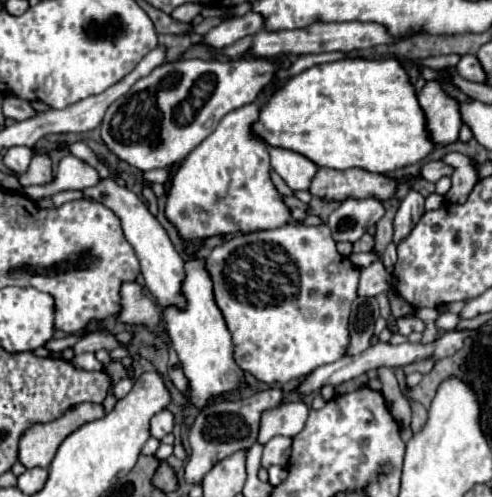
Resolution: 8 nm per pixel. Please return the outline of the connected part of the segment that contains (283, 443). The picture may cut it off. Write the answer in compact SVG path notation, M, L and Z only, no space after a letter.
M273 437L263 449L261 465L265 469L269 469L271 465L287 467L289 457L291 457L291 439L289 437Z

